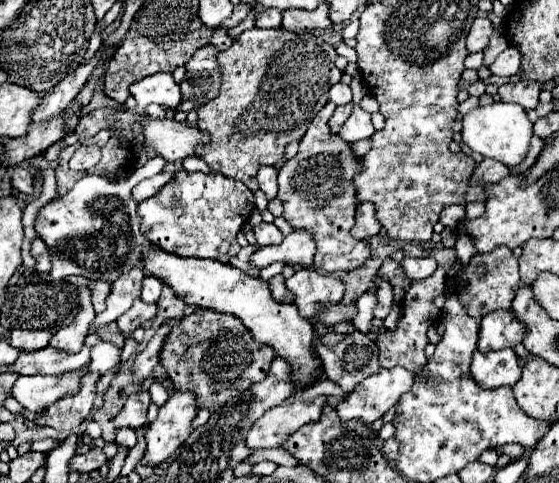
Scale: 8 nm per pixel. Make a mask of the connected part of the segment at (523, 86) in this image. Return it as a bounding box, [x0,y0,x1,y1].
[499,81,541,109]

